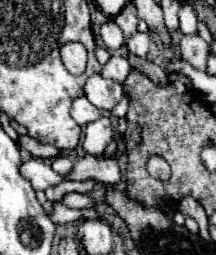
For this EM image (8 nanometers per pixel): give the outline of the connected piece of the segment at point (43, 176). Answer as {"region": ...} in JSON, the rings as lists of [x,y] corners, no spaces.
{"region":[[[43,159],[25,161],[21,165],[21,175],[31,181],[33,189],[41,189],[41,191],[45,191],[47,187],[53,187],[53,185],[59,185],[63,181],[63,177],[59,173],[55,173]]]}

